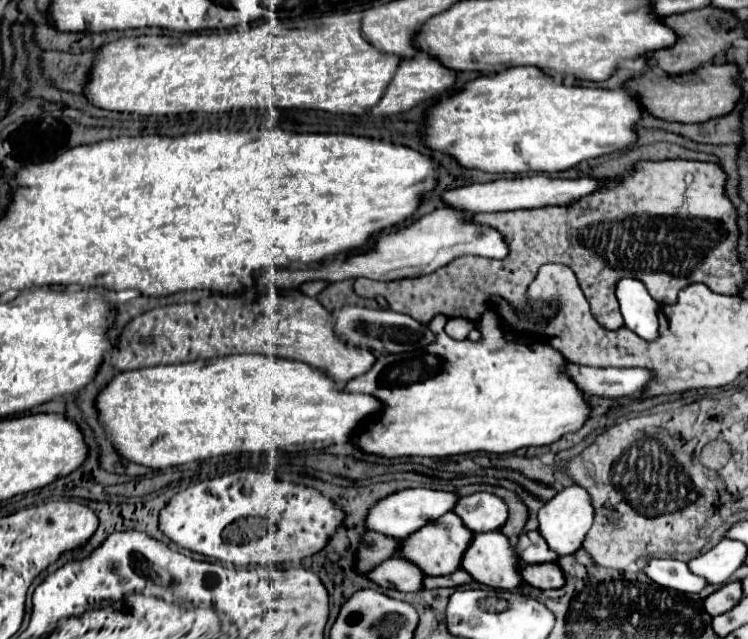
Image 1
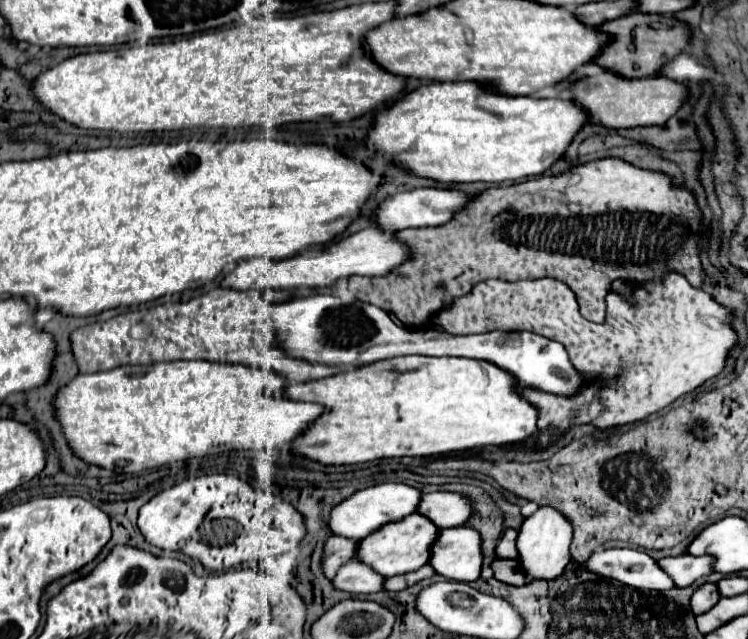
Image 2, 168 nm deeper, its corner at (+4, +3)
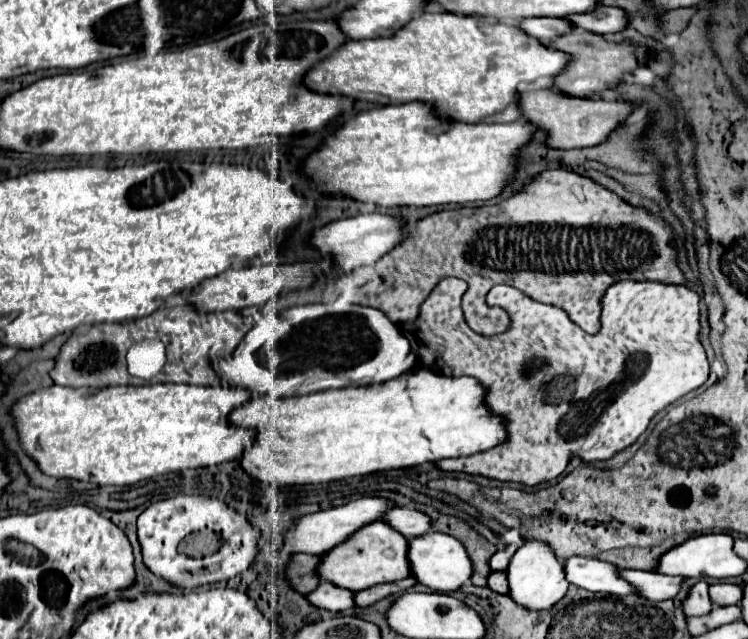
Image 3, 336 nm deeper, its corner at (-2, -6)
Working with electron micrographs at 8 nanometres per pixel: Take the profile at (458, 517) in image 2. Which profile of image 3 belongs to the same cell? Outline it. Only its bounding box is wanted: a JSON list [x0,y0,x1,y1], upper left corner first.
[384,507,430,539]

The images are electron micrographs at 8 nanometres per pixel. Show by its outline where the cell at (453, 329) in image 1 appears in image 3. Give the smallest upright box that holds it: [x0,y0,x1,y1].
[414,277,708,487]

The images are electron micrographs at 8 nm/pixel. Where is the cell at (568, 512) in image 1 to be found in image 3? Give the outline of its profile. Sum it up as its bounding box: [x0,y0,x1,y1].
[506,541,568,609]

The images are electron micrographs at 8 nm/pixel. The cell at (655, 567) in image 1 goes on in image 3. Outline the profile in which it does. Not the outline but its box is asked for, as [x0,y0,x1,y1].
[564,557,634,595]

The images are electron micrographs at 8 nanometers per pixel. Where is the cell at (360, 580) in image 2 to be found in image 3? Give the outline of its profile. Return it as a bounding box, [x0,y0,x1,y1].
[306,581,354,613]

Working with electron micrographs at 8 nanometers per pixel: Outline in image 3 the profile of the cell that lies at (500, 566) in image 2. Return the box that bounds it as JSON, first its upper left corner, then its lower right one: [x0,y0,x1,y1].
[488,571,508,595]

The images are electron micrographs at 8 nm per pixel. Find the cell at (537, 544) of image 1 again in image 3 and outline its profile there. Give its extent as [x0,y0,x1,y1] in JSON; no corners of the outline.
[490,545,516,571]

